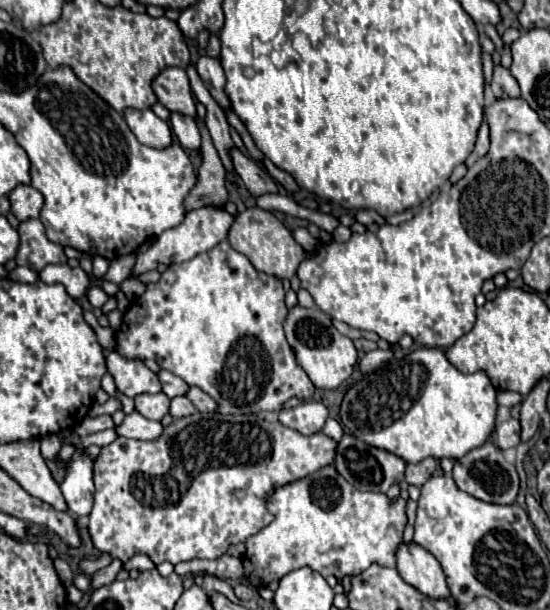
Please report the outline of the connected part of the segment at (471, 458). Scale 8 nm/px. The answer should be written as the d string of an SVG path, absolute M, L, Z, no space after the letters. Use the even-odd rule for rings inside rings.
M488 440L484 446L468 452L466 456L458 458L454 462L454 470L452 470L454 482L456 486L478 498L484 502L492 502L492 504L514 504L516 502L516 494L518 494L518 474L516 468L502 456L502 452L492 446L492 440Z

